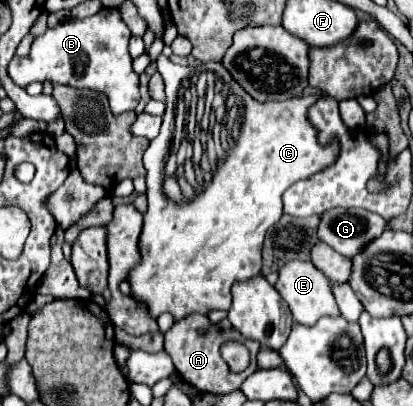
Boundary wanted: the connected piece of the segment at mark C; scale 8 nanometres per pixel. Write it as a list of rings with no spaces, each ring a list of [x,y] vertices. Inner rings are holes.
[[[162,54],[158,56],[158,60],[156,60],[156,64],[158,64],[158,72],[162,74],[162,78],[164,78],[164,82],[166,82],[166,112],[164,112],[164,116],[162,116],[162,128],[160,128],[160,134],[150,142],[150,146],[148,146],[148,150],[144,152],[144,167],[148,170],[148,174],[146,174],[146,196],[148,196],[148,210],[146,210],[146,214],[144,214],[144,226],[142,226],[142,232],[140,232],[140,238],[138,238],[138,248],[140,248],[140,262],[128,272],[128,284],[130,284],[130,296],[136,300],[136,302],[140,302],[140,304],[144,304],[146,306],[146,310],[148,310],[148,316],[152,318],[152,320],[156,320],[160,314],[164,314],[164,312],[168,312],[168,314],[172,314],[174,316],[174,322],[180,322],[182,318],[186,318],[186,316],[190,316],[190,314],[194,314],[194,312],[200,312],[200,314],[204,314],[204,316],[208,316],[208,312],[210,310],[230,310],[230,304],[232,304],[232,294],[230,294],[230,290],[232,290],[232,286],[236,284],[236,282],[246,282],[246,280],[250,280],[250,278],[254,278],[254,276],[258,276],[258,272],[262,270],[262,242],[264,242],[264,234],[266,234],[266,230],[270,228],[270,226],[274,226],[278,220],[280,220],[280,216],[282,216],[282,192],[286,190],[286,188],[290,188],[294,182],[298,182],[298,180],[304,180],[306,176],[312,176],[314,172],[318,172],[318,170],[322,170],[322,168],[326,168],[326,164],[332,164],[334,160],[336,160],[336,156],[338,156],[338,142],[334,142],[334,144],[330,144],[328,148],[320,148],[320,144],[318,144],[318,140],[316,140],[316,134],[318,132],[314,132],[314,128],[310,128],[310,124],[306,124],[306,108],[316,102],[321,95],[309,95],[304,96],[304,98],[290,98],[285,101],[278,102],[266,102],[266,104],[262,104],[262,102],[258,102],[258,100],[254,100],[250,94],[246,94],[236,80],[234,80],[231,74],[226,72],[226,69],[222,66],[220,68],[220,62],[209,62],[205,66],[207,69],[205,71],[212,71],[215,75],[221,79],[223,79],[223,83],[227,84],[232,90],[233,94],[235,94],[242,102],[244,112],[241,118],[241,127],[240,127],[240,136],[238,136],[238,140],[236,140],[236,144],[230,148],[230,152],[228,152],[228,158],[218,166],[218,170],[216,170],[216,174],[214,174],[214,178],[212,178],[212,182],[206,186],[206,190],[202,190],[192,202],[188,202],[188,200],[184,200],[182,204],[174,204],[174,202],[170,202],[168,198],[166,198],[166,194],[164,194],[164,190],[162,190],[162,172],[164,172],[164,162],[166,162],[166,158],[168,158],[168,154],[170,154],[170,146],[172,146],[172,132],[174,132],[174,108],[176,108],[176,98],[178,98],[178,91],[181,87],[182,80],[184,78],[190,78],[192,76],[192,70],[188,66],[181,66],[176,64],[170,64],[170,60],[168,58],[162,58]]]

